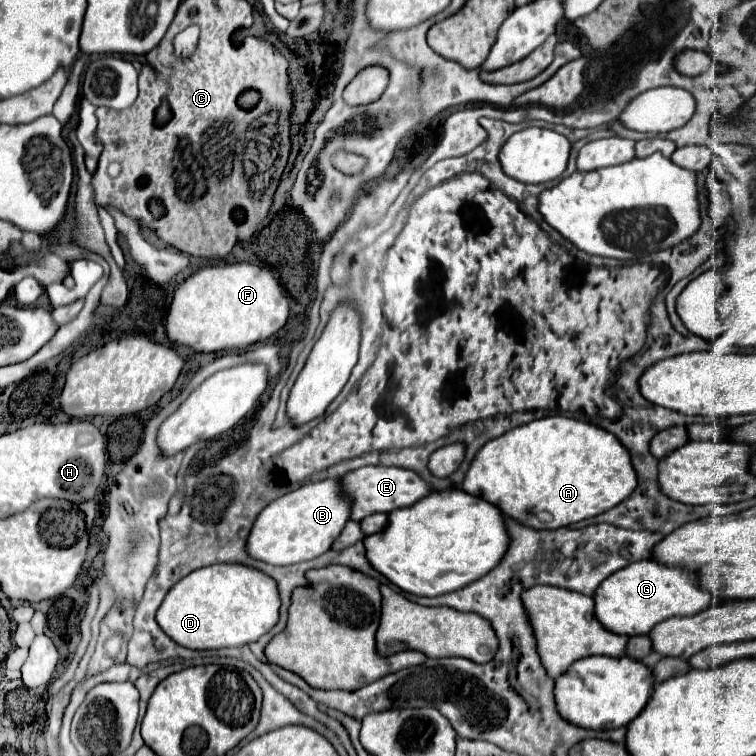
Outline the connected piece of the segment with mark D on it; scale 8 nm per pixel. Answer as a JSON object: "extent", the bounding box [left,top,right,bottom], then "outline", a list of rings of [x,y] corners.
{"extent":[157,565,279,649],"outline":[[[209,565],[177,581],[157,609],[159,627],[181,647],[223,649],[257,641],[279,619],[277,585],[265,573],[245,565]]]}

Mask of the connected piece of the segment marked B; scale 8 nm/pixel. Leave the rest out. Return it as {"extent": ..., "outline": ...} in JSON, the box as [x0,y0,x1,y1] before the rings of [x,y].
{"extent":[247,479,349,565],"outline":[[[339,479],[307,483],[275,501],[271,501],[253,523],[247,539],[247,553],[269,565],[293,565],[311,561],[327,553],[349,521],[349,497],[339,489]]]}

